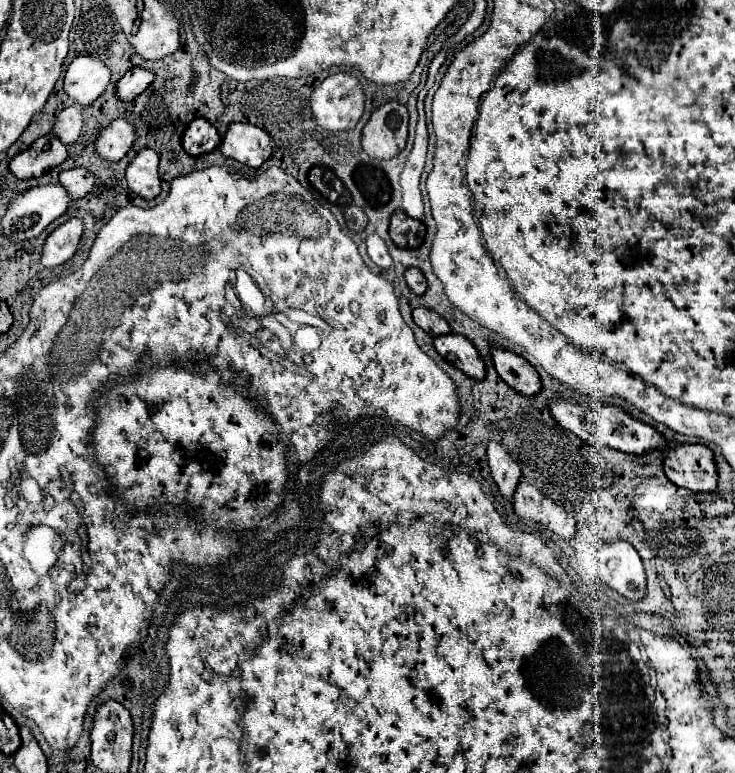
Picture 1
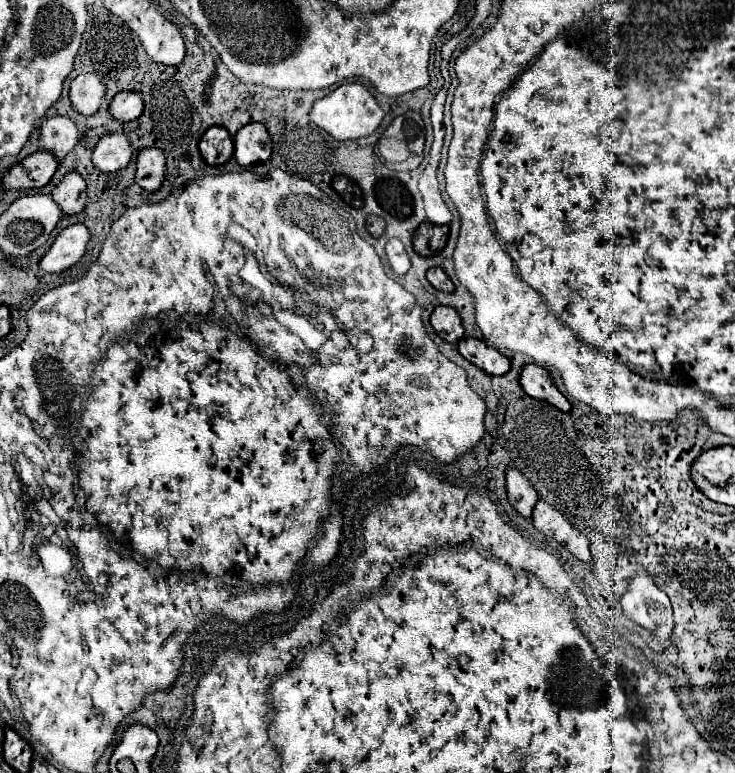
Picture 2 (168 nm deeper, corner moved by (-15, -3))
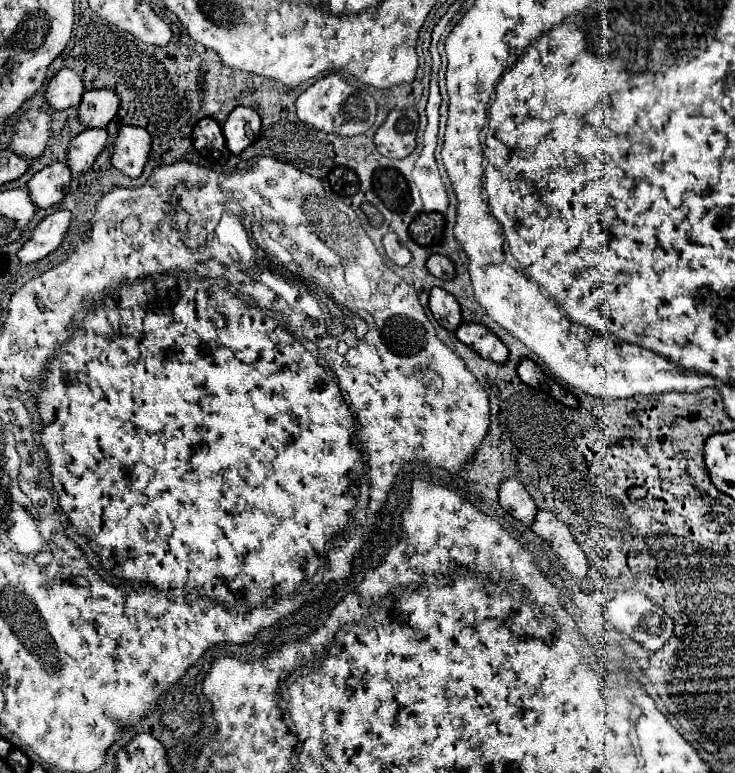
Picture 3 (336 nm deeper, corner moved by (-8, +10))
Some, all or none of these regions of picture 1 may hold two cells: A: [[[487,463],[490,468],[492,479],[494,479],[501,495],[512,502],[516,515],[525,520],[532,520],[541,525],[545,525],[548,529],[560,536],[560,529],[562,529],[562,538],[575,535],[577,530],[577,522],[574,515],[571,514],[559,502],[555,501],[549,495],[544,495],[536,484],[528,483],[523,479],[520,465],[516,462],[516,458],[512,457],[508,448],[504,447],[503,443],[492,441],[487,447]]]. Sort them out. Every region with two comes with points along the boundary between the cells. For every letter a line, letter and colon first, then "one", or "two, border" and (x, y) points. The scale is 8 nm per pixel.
A: two, border (521, 476), (512, 491), (512, 501)

